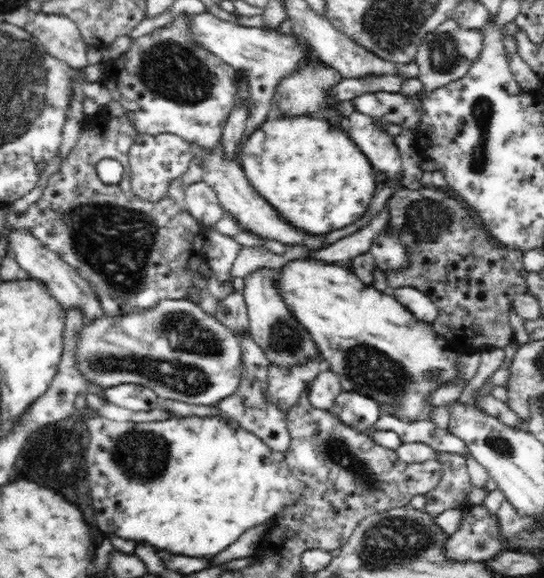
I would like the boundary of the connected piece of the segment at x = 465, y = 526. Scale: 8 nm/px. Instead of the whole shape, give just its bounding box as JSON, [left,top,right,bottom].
[441,504,500,561]

